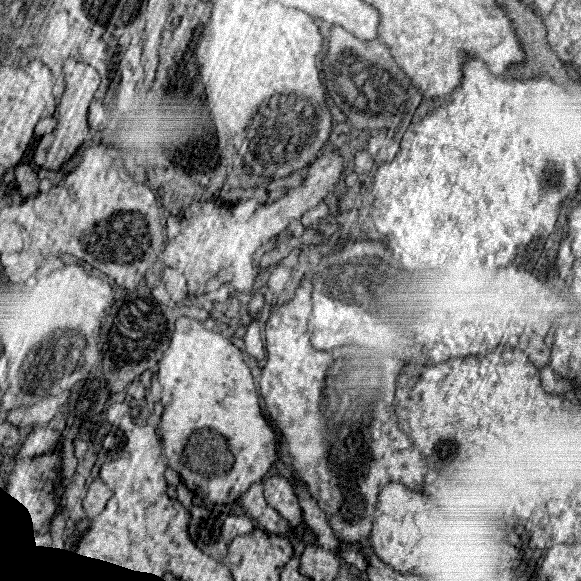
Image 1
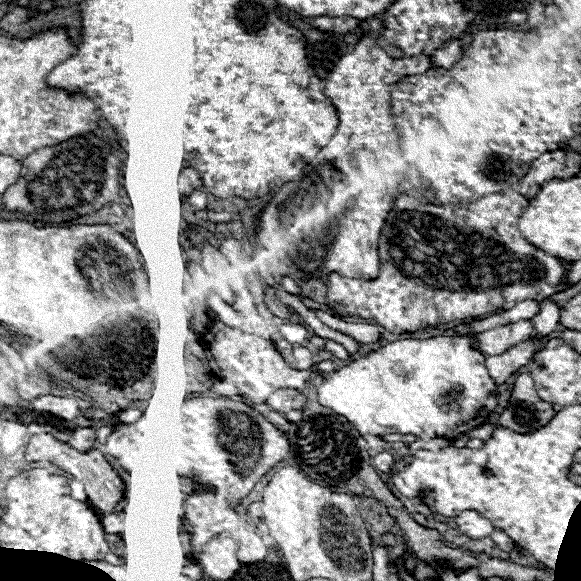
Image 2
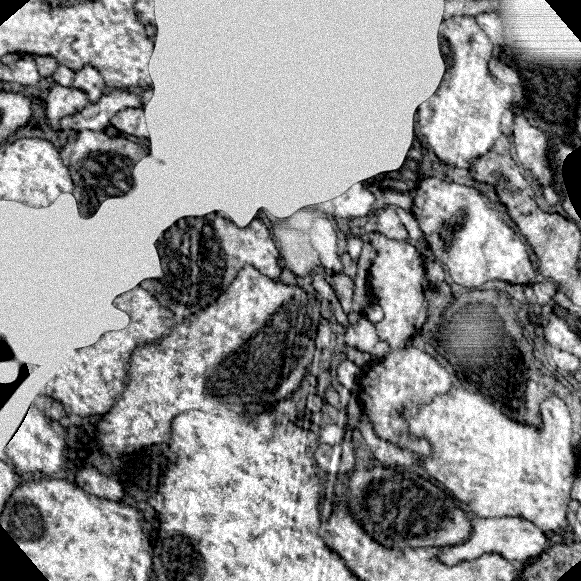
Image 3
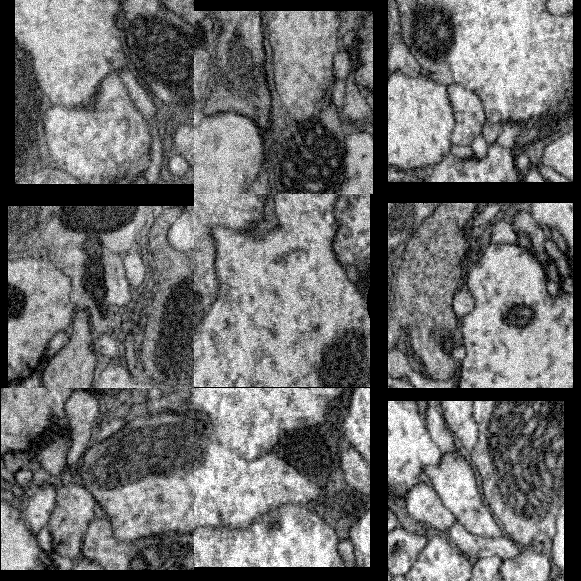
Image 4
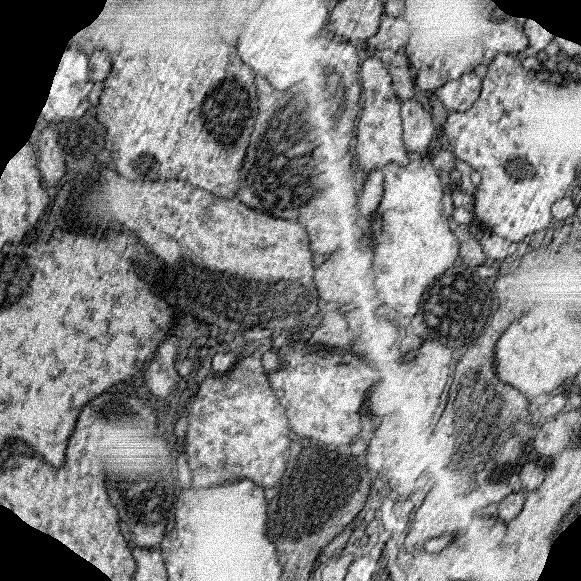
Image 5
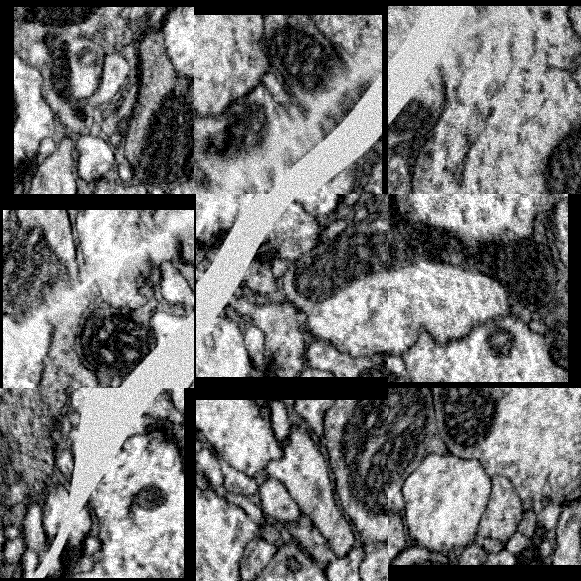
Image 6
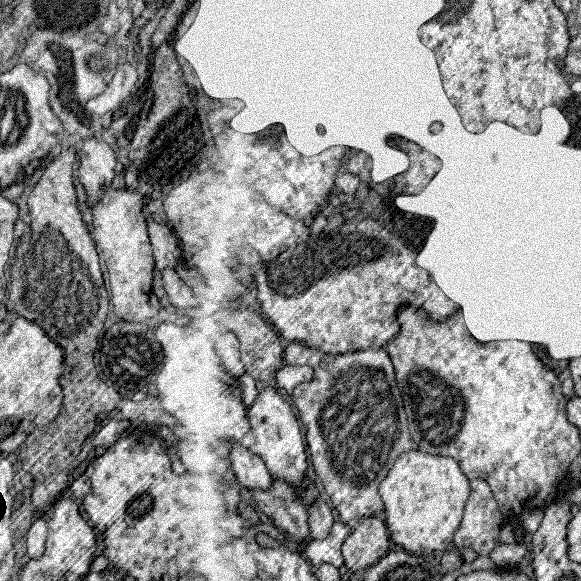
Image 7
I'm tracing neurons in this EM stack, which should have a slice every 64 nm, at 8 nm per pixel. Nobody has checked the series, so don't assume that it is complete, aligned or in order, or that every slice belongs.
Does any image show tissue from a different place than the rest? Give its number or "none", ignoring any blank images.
none

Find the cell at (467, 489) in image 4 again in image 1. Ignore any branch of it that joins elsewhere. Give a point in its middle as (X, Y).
(279, 494)

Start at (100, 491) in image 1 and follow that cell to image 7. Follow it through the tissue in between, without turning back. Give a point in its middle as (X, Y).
(83, 484)

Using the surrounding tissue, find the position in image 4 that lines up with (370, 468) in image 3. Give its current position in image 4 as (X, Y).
(170, 110)

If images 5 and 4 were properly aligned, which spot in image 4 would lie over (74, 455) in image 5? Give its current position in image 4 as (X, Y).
(200, 243)

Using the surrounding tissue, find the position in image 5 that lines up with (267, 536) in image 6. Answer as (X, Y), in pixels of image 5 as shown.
(439, 105)

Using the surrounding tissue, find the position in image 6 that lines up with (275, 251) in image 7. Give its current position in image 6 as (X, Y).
(297, 250)

